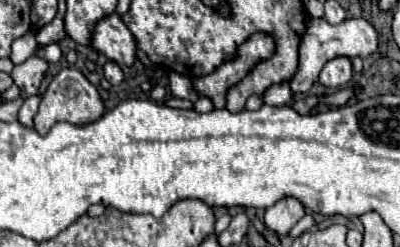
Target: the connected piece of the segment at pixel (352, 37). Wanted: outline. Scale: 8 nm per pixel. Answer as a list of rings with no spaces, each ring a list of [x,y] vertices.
[[[311,18],[307,24],[307,30],[299,42],[299,68],[297,68],[295,76],[289,80],[291,90],[293,92],[309,92],[313,82],[319,76],[321,66],[335,56],[349,56],[349,58],[361,56],[361,58],[365,58],[365,56],[373,54],[375,50],[377,50],[377,32],[363,18],[350,18],[337,26],[331,26],[323,18]]]

